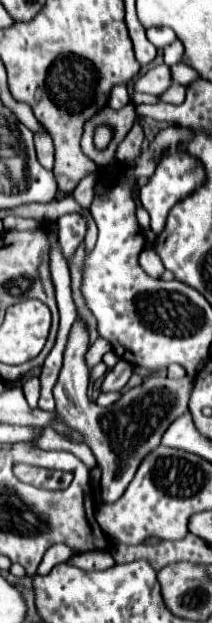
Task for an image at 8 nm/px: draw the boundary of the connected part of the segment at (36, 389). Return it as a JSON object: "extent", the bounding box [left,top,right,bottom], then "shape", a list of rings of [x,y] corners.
{"extent":[23,377,40,408],"shape":[[[32,377],[23,384],[23,394],[31,394],[31,408],[37,408],[37,400],[40,397],[40,380],[38,377]]]}

